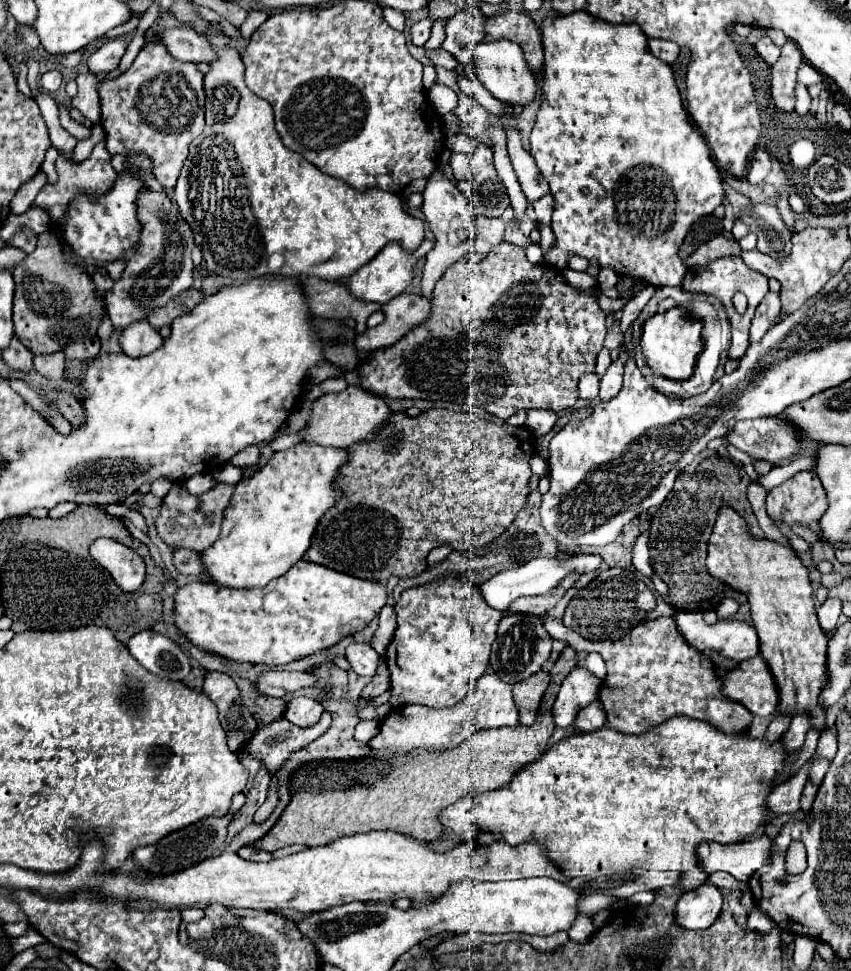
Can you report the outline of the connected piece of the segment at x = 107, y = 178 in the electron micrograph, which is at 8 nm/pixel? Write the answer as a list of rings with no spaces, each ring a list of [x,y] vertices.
[[[99,142],[99,144],[93,148],[91,156],[89,156],[85,162],[81,162],[81,164],[71,164],[71,162],[67,162],[67,160],[63,158],[61,152],[58,153],[57,172],[59,172],[57,184],[47,184],[47,186],[37,194],[37,198],[35,198],[35,206],[37,206],[37,208],[43,208],[43,210],[49,214],[49,218],[51,218],[53,222],[57,222],[57,224],[59,224],[59,220],[63,220],[63,216],[67,214],[67,208],[71,206],[71,202],[73,202],[79,194],[103,196],[103,194],[107,194],[107,192],[113,188],[113,184],[115,184],[115,180],[117,180],[117,172],[115,172],[113,166],[111,166],[111,156],[109,156],[109,152],[105,150],[105,142]]]

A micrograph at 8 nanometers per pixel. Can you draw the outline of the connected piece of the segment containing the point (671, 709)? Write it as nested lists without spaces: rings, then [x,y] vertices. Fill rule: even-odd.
[[[543,614],[541,620],[553,638],[561,638],[573,648],[599,652],[607,662],[607,678],[599,692],[599,700],[603,702],[607,714],[607,728],[615,728],[623,734],[645,734],[673,716],[689,716],[709,722],[723,734],[745,734],[749,730],[753,714],[741,704],[719,696],[713,662],[683,638],[673,618],[659,618],[639,624],[623,640],[597,642],[581,638],[559,618]],[[707,676],[713,676],[715,680],[707,682]]]

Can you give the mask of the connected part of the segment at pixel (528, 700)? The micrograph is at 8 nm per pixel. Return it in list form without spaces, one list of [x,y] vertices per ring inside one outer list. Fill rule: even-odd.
[[[539,670],[535,676],[513,684],[513,700],[519,708],[519,722],[531,726],[537,718],[541,698],[549,686],[549,672]]]

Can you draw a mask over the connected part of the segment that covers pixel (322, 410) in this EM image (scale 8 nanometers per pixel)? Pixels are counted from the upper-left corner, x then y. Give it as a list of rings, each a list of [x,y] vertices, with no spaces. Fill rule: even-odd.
[[[349,384],[339,394],[323,394],[313,402],[311,416],[303,428],[301,442],[307,444],[321,444],[321,446],[333,446],[333,448],[347,448],[359,440],[369,440],[379,430],[379,424],[387,420],[391,414],[389,406],[385,402],[371,394],[365,388],[359,388],[355,384]]]

